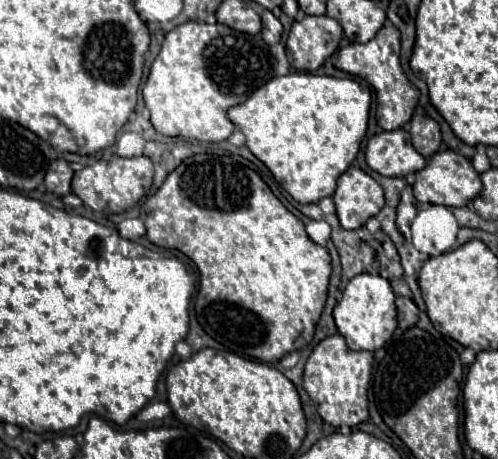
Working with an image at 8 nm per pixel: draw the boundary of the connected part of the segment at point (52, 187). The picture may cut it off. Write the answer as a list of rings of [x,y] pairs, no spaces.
[[[56,159],[52,161],[52,165],[48,167],[48,173],[44,177],[44,183],[46,183],[46,189],[54,195],[68,195],[72,189],[70,189],[70,181],[72,181],[72,167],[68,165],[68,161],[64,159]]]

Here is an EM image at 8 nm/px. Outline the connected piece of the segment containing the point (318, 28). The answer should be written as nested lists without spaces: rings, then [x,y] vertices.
[[[328,15],[296,21],[286,41],[290,65],[296,71],[316,71],[338,49],[342,35],[342,25]]]

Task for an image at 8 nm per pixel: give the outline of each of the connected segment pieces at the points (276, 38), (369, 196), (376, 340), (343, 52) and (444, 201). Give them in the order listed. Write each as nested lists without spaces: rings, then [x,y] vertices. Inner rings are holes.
[[[264,11],[262,13],[262,37],[264,37],[264,41],[268,41],[268,45],[276,45],[276,43],[280,43],[280,39],[282,39],[282,23],[270,13],[270,11]]]
[[[348,167],[340,179],[336,193],[332,195],[336,213],[344,229],[358,229],[384,207],[382,187],[360,167]]]
[[[362,273],[348,281],[344,289],[342,301],[334,307],[334,319],[340,335],[344,335],[346,343],[354,351],[376,351],[380,349],[396,331],[396,305],[394,305],[394,291],[390,283],[380,275]]]
[[[386,21],[386,25],[378,31],[378,35],[372,41],[348,43],[346,47],[340,47],[336,51],[336,55],[332,57],[332,61],[338,69],[368,81],[376,89],[376,95],[378,95],[376,119],[384,131],[400,129],[410,121],[414,107],[418,103],[418,89],[412,87],[412,83],[406,79],[406,75],[402,71],[402,65],[400,65],[400,31],[390,21]]]
[[[438,151],[430,157],[428,165],[416,173],[416,183],[414,183],[414,197],[422,203],[436,203],[436,205],[446,205],[446,207],[464,207],[468,205],[482,189],[480,175],[474,171],[470,159],[456,151]]]

